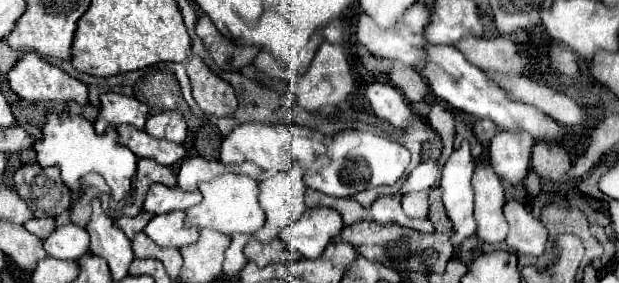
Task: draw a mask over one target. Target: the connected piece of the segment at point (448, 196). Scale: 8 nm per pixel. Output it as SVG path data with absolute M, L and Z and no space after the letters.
M462 141L460 149L452 153L442 169L442 199L448 217L454 223L454 245L460 245L464 239L476 233L476 223L472 217L474 211L474 191L472 191L472 175L474 175L474 159L470 155L468 141Z

